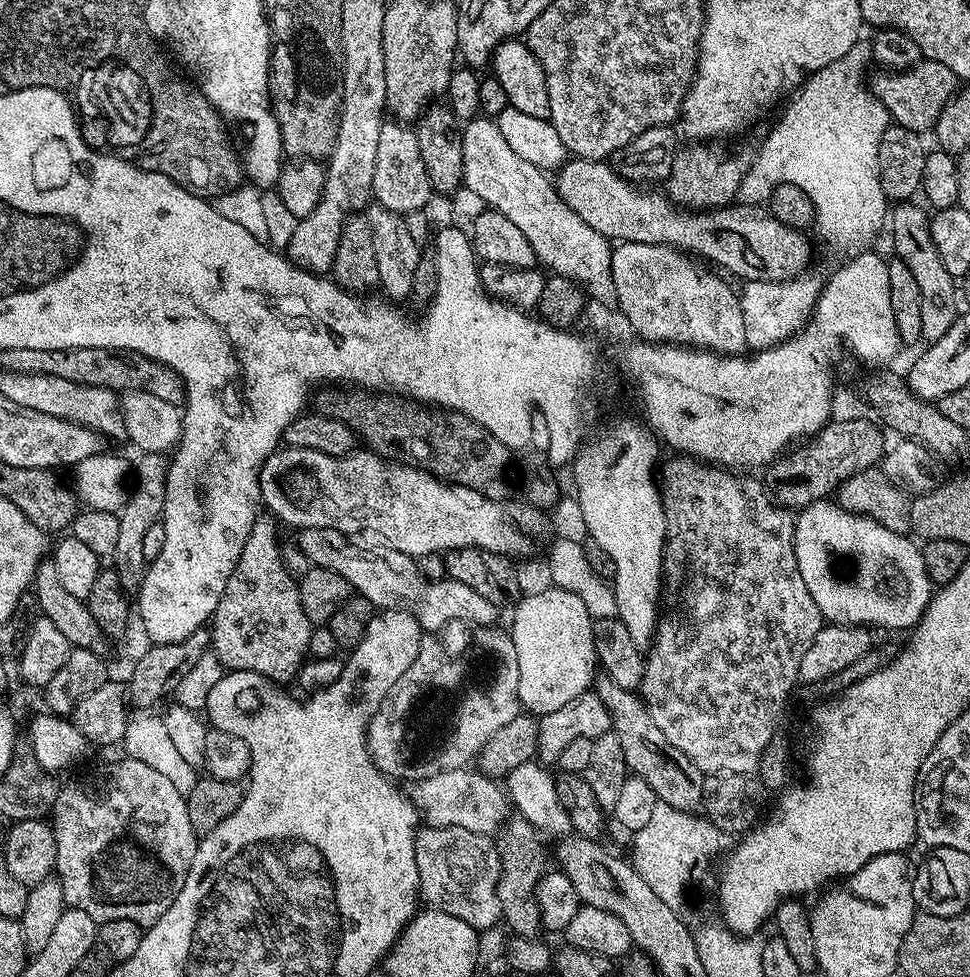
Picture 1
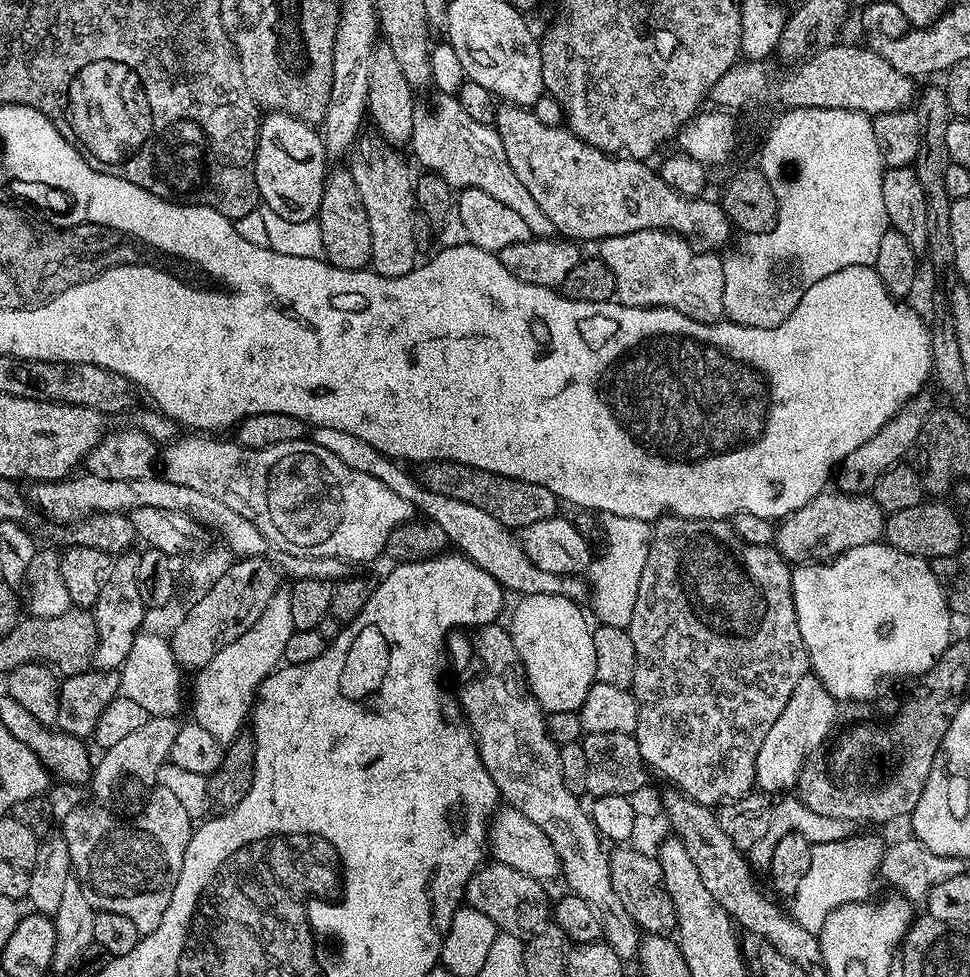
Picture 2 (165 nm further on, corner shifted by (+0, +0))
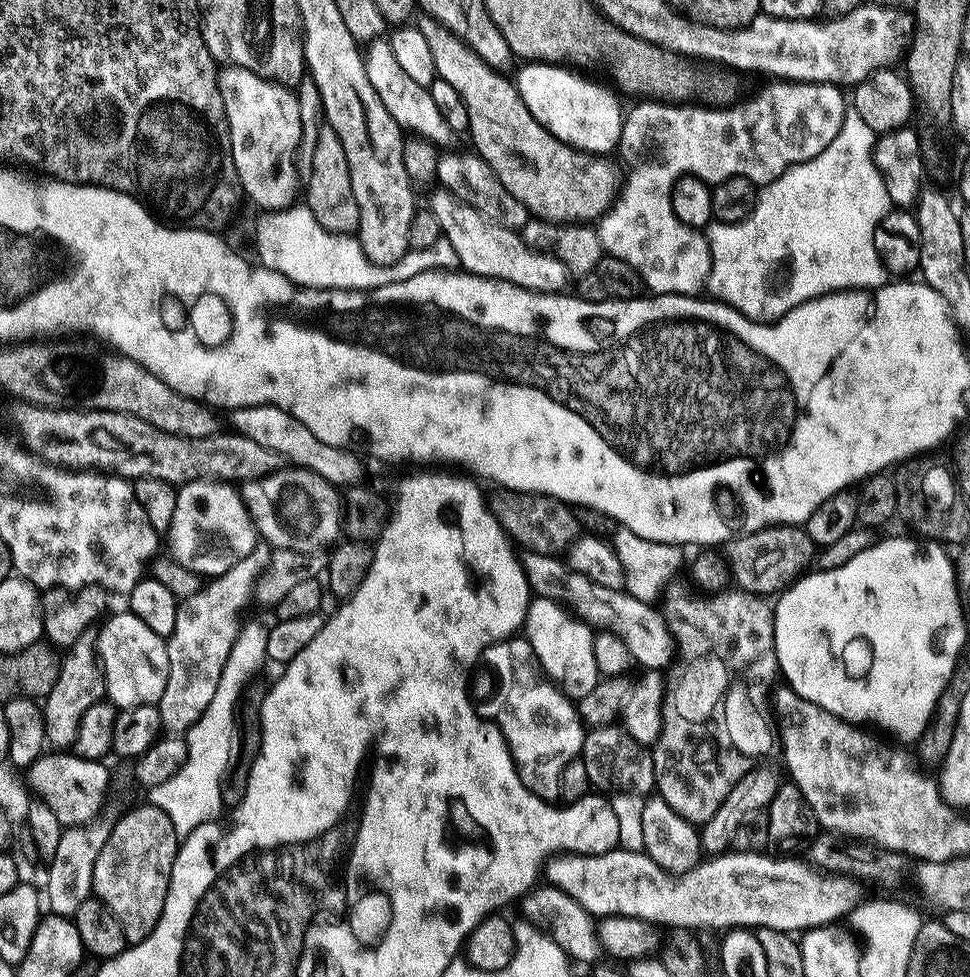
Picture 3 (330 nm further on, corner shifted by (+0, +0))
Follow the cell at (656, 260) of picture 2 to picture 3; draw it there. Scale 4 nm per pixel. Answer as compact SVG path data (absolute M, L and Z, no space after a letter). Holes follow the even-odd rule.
M772 82L769 84L772 85L764 89L758 96L750 97L745 104L736 102L731 106L681 106L676 102L640 102L637 103L640 105L632 113L627 113L624 116L624 125L620 131L618 153L620 152L621 158L628 163L628 172L626 168L626 175L623 177L622 189L616 198L616 203L600 217L598 223L595 225L595 229L600 239L600 245L604 248L605 253L619 260L625 260L640 275L640 283L649 293L659 294L661 296L695 296L703 293L708 283L712 255L710 254L710 246L708 245L705 233L699 228L691 228L682 222L678 222L678 218L672 209L672 187L677 178L680 176L697 176L705 180L708 185L715 186L722 183L723 180L729 180L731 176L741 176L755 182L757 185L763 186L777 180L785 170L793 168L795 164L813 160L818 154L822 154L822 150L826 150L826 146L830 146L830 142L834 142L834 138L844 121L846 111L845 93L843 96L840 93L843 91L837 85L805 84L803 82Z

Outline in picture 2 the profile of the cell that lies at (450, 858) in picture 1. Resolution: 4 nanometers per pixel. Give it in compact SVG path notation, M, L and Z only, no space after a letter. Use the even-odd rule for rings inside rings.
M488 862L473 876L466 889L467 907L482 910L499 931L519 936L527 942L550 923L550 900L544 893L545 885L505 864Z

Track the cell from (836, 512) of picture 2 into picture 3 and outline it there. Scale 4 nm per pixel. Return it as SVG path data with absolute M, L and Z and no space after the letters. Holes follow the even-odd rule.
M777 524L775 528L763 528L731 541L726 548L726 559L735 587L757 594L779 594L793 580L805 575L817 552L818 545L810 539L803 527Z

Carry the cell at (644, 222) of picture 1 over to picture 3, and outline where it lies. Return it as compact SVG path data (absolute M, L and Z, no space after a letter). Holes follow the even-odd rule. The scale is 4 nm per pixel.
M420 14L415 17L414 26L426 37L426 42L430 45L430 50L434 57L436 66L436 75L441 80L450 82L450 86L454 86L454 90L458 90L458 94L462 94L462 102L466 102L466 114L470 114L470 126L467 130L467 135L472 136L471 147L474 149L477 156L481 156L490 166L490 170L494 170L494 174L502 182L502 186L506 186L506 190L510 190L510 194L514 194L514 198L518 198L518 202L522 202L522 206L526 206L529 213L533 217L542 220L551 220L553 224L583 224L585 222L599 221L600 217L616 203L616 198L619 196L622 189L622 172L615 168L608 161L609 157L604 154L595 152L583 152L577 148L572 148L566 142L562 142L558 138L554 138L554 134L550 134L550 130L546 130L546 126L542 126L538 122L538 118L534 118L534 114L530 114L530 110L526 110L526 102L522 102L522 98L518 94L515 83L511 79L508 80L503 71L492 68L486 62L482 62L482 58L478 58L478 54L474 54L474 50L470 50L470 46L466 46L466 42L462 42L456 35L449 32L446 26L442 26L438 21L427 14Z

